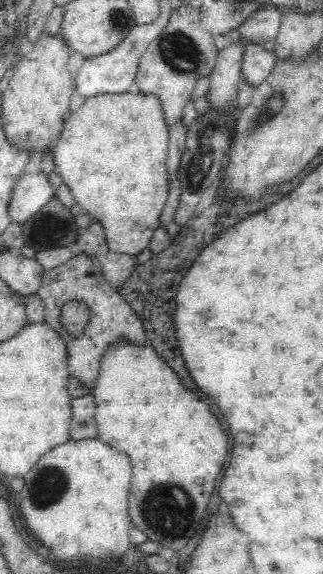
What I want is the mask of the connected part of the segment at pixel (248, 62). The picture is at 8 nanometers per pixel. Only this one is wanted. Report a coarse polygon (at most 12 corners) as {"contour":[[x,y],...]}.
{"contour":[[245,47],[241,80],[252,87],[273,72],[274,52]]}

